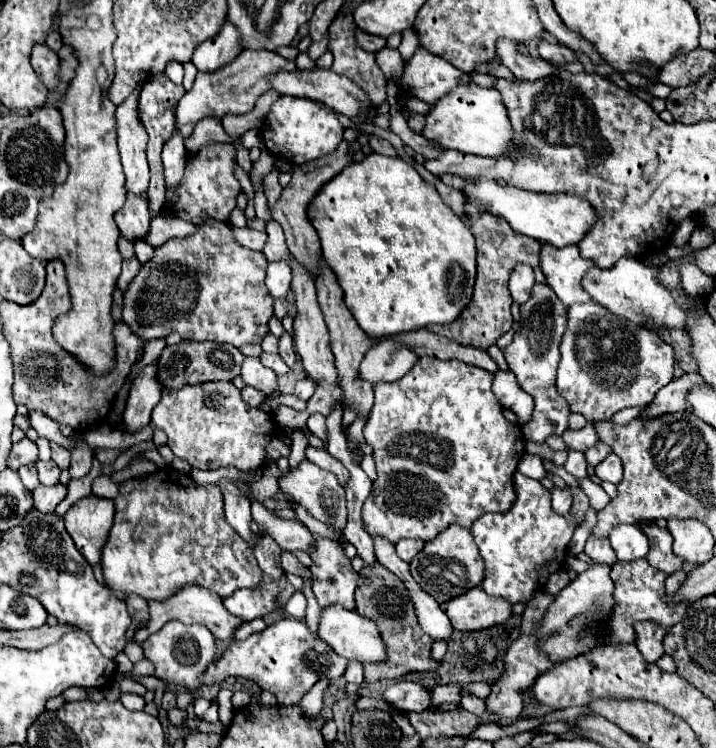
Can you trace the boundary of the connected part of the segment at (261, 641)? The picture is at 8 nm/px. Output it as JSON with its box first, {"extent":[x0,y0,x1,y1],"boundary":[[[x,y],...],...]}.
{"extent":[202,618,348,706],"boundary":[[[284,618],[242,642],[232,640],[228,650],[218,656],[202,674],[202,684],[220,684],[226,676],[246,678],[256,682],[262,690],[272,692],[280,706],[294,706],[318,682],[320,676],[328,676],[332,680],[340,678],[346,670],[346,664],[348,660],[338,656],[326,642],[316,638],[308,630],[306,622]]]}

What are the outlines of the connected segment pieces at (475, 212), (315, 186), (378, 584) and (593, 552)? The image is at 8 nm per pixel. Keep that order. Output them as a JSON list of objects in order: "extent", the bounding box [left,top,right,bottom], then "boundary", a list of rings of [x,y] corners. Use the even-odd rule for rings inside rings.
[{"extent":[446,200,540,350],"boundary":[[[470,200],[464,202],[464,214],[460,216],[460,220],[476,238],[476,282],[472,300],[462,308],[460,316],[448,326],[450,336],[446,338],[462,346],[488,350],[492,344],[496,344],[496,340],[502,334],[506,334],[512,328],[512,296],[508,292],[508,276],[516,264],[538,266],[540,242],[530,236],[514,232],[502,216],[492,214]]]},{"extent":[256,142,352,278],"boundary":[[[340,142],[338,148],[330,154],[330,156],[320,156],[318,160],[312,160],[310,164],[302,164],[302,166],[296,166],[294,172],[292,172],[292,182],[284,188],[282,192],[282,198],[278,200],[278,204],[274,208],[268,208],[266,206],[266,198],[264,198],[264,192],[262,188],[256,188],[256,216],[262,218],[262,220],[270,220],[274,218],[278,224],[282,224],[284,228],[284,234],[286,234],[286,244],[288,244],[288,250],[292,252],[292,256],[316,278],[320,272],[320,256],[322,256],[322,248],[320,248],[320,240],[318,240],[318,234],[314,230],[314,226],[310,224],[308,216],[306,216],[306,208],[308,208],[308,202],[314,198],[314,194],[328,182],[332,180],[344,166],[348,166],[352,162],[352,158],[348,156],[348,142]]]},{"extent":[356,562,440,682],"boundary":[[[378,562],[374,568],[366,568],[360,572],[358,588],[356,588],[356,612],[364,618],[376,622],[386,646],[388,646],[388,660],[382,664],[368,664],[364,666],[364,680],[376,682],[382,678],[402,678],[408,672],[436,672],[440,662],[432,658],[432,640],[418,628],[418,620],[414,616],[414,606],[406,596],[404,584]]]},{"extent":[584,536,618,566],"boundary":[[[594,536],[588,538],[584,552],[596,562],[596,564],[606,564],[606,566],[614,566],[614,562],[618,560],[614,556],[614,550],[610,548],[608,540],[594,540]]]}]

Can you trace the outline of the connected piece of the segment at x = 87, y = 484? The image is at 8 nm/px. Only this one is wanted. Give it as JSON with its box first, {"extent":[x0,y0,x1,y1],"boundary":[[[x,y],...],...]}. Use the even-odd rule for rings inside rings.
{"extent":[55,458,102,516],"boundary":[[[93,458],[92,464],[90,472],[85,477],[78,480],[70,480],[66,498],[60,502],[55,509],[55,512],[59,516],[64,516],[64,514],[76,501],[89,496],[92,493],[91,486],[94,478],[102,476],[101,463],[96,460],[96,458]]]}

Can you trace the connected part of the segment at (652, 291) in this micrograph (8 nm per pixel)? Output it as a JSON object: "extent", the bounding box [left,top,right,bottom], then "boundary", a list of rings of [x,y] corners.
{"extent":[582,258,684,330],"boundary":[[[622,258],[612,268],[600,270],[590,268],[586,276],[582,278],[582,290],[588,292],[588,296],[608,308],[612,314],[626,318],[634,322],[636,326],[646,326],[650,330],[658,330],[662,326],[666,328],[684,328],[684,312],[674,302],[670,288],[664,288],[658,280],[658,268],[644,266],[636,258]]]}

